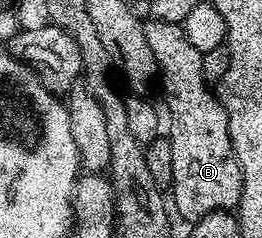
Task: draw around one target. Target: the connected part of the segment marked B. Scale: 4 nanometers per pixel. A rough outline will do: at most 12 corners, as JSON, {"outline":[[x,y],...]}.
{"outline":[[144,21],[165,91],[173,200],[241,203],[227,114],[181,24]]}

